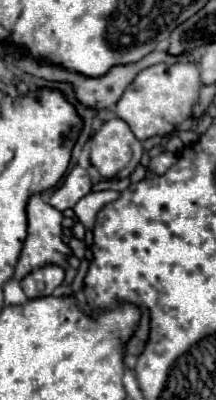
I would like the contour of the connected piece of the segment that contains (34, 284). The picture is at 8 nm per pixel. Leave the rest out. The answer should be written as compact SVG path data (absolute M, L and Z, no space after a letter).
M48 264L44 268L38 268L30 272L24 280L20 280L20 286L28 298L40 298L50 296L54 288L58 288L64 280L64 268Z

